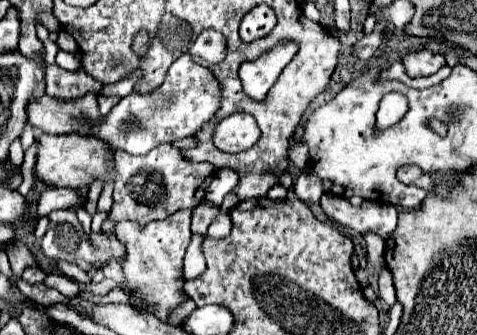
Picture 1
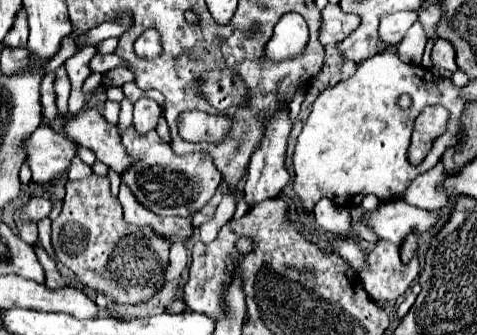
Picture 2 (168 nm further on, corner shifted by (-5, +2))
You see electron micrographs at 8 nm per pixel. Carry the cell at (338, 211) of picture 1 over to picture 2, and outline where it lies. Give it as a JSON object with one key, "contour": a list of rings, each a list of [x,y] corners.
{"contour":[[[403,199],[383,203],[375,211],[367,211],[363,223],[385,241],[399,245],[409,233],[423,233],[437,223],[437,213],[417,209]]]}

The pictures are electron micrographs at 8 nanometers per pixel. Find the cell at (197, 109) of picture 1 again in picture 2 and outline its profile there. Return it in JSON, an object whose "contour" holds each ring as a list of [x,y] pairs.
{"contour":[[[141,97],[139,101],[133,103],[133,127],[137,133],[145,135],[153,129],[157,129],[159,123],[159,115],[161,115],[161,107],[157,101],[149,99],[149,97]]]}

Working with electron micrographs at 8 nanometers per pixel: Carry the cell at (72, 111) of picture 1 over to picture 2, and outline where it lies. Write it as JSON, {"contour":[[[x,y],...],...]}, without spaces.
{"contour":[[[83,109],[63,125],[63,133],[87,147],[95,157],[117,173],[131,167],[131,157],[127,157],[117,127],[107,123],[107,119],[97,109]]]}

